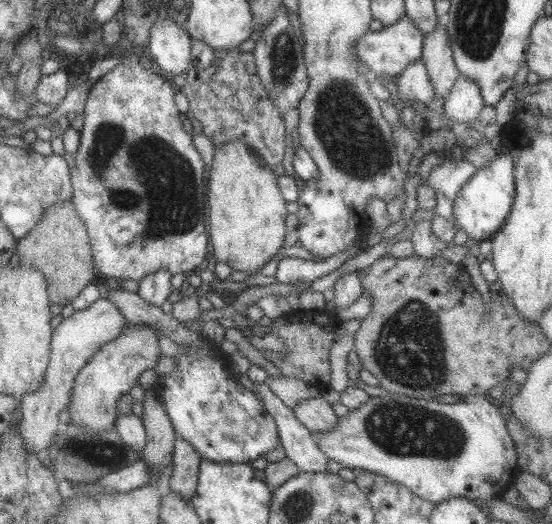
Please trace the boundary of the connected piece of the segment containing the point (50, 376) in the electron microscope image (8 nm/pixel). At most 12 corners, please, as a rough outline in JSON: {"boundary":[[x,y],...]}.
{"boundary":[[106,297],[52,331],[43,386],[18,398],[29,454],[47,450],[75,374],[127,321]]}

